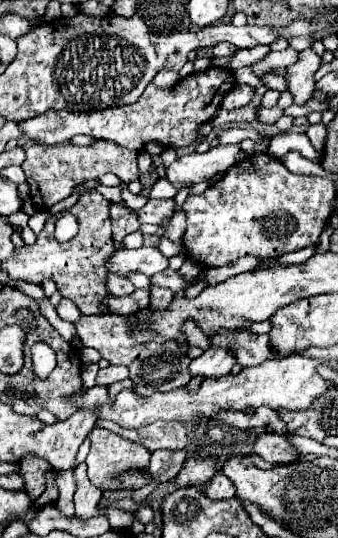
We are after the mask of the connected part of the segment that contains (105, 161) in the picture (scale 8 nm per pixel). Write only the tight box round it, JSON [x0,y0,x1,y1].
[23,141,139,209]

